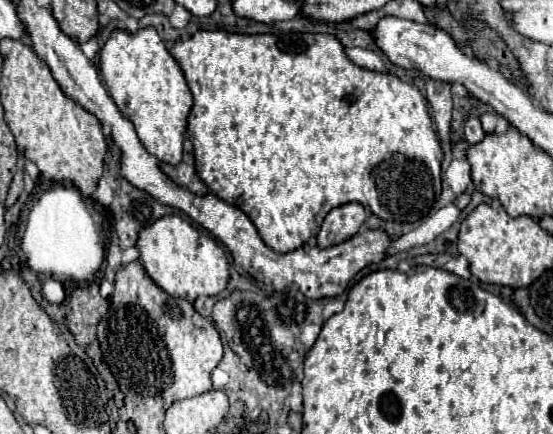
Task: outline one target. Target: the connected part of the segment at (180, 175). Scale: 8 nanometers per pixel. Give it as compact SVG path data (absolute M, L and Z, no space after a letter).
M185 139L185 147L183 147L183 159L179 165L167 165L167 163L161 163L161 169L163 173L175 181L177 185L197 193L197 195L205 195L207 193L207 187L203 185L203 181L199 179L197 171L195 171L195 159L193 159L193 145L189 139Z

